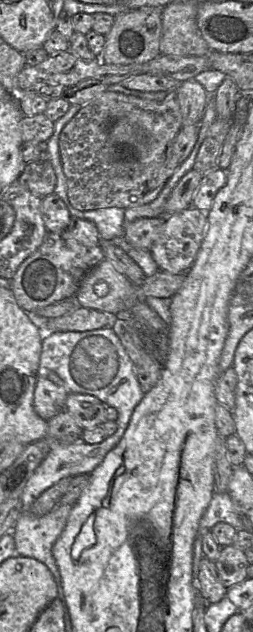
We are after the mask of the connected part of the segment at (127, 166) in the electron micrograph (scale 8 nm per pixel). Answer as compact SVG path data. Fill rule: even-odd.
M106 90L83 105L59 137L60 156L72 205L81 211L91 211L109 207L135 208L154 201L180 165L173 153L173 143L182 125L176 93L169 93L164 100L155 101ZM119 146L129 147L133 156L120 160Z

